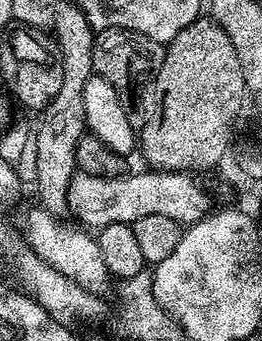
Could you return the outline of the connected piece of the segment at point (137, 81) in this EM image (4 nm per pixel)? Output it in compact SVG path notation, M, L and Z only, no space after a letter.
M112 27L110 30L99 30L94 35L92 44L94 73L108 80L112 88L116 88L116 96L120 96L120 104L124 104L124 112L128 115L128 124L132 124L136 132L144 128L144 123L147 121L145 95L156 78L164 56L163 43L149 39L140 32Z

